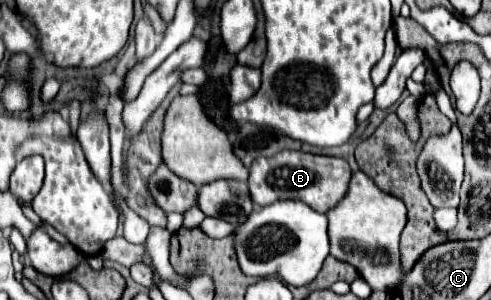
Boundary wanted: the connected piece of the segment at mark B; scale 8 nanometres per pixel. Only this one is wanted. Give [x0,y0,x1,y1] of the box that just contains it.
[250,151,352,213]

